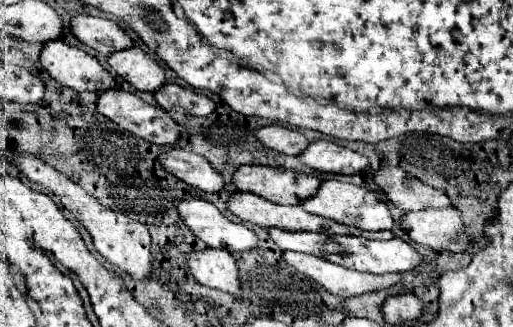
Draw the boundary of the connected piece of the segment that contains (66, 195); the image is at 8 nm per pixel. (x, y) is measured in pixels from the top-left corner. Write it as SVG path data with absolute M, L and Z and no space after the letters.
M18 155L16 159L18 169L32 181L38 185L44 185L46 189L50 189L56 197L60 197L60 203L66 211L70 211L92 235L94 239L94 247L98 249L98 253L112 265L116 265L118 269L122 269L128 277L132 277L134 281L148 281L152 275L152 259L150 259L150 233L148 229L130 219L124 213L114 213L106 207L100 207L100 203L88 195L80 185L72 183L66 175L62 175L60 171L52 169L50 165L46 165L44 161L36 159L34 155Z

